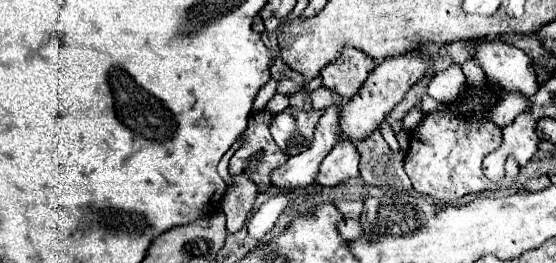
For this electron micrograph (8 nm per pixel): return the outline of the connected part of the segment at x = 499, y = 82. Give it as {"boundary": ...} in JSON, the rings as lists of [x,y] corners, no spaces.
{"boundary":[[[480,42],[474,58],[480,62],[488,84],[500,94],[518,90],[524,96],[534,96],[538,92],[538,78],[534,72],[532,58],[506,42]]]}

